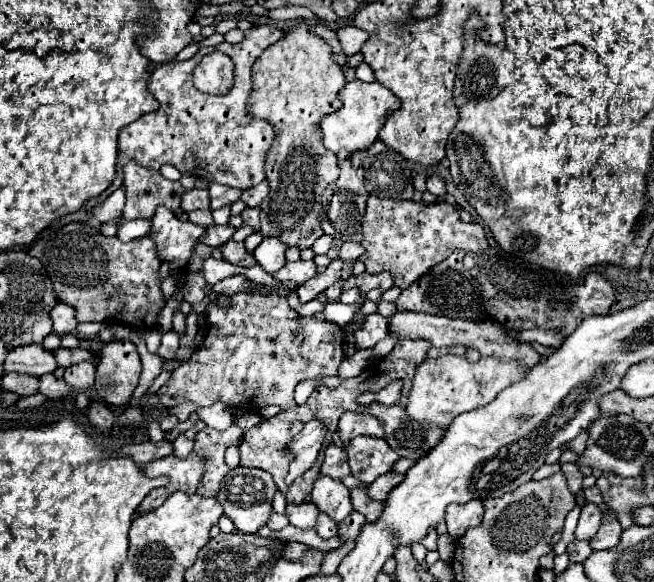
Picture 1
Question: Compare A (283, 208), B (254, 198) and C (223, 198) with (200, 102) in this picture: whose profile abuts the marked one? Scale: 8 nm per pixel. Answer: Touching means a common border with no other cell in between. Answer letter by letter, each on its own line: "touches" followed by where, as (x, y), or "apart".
A: touches (255, 115)
B: touches (255, 185)
C: touches (227, 185)

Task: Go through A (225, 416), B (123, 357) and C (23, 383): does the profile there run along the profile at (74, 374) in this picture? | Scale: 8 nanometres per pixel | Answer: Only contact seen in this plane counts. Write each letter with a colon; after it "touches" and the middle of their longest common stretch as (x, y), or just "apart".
A: apart
B: touches (95, 374)
C: apart

